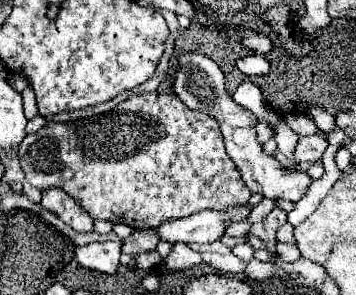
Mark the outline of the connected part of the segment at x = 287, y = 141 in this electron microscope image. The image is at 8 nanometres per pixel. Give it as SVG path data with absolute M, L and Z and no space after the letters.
M279 115L279 123L273 125L273 139L277 141L277 149L279 149L285 157L293 159L293 151L295 151L295 147L297 147L299 135L287 125L287 119L285 119L283 115Z

